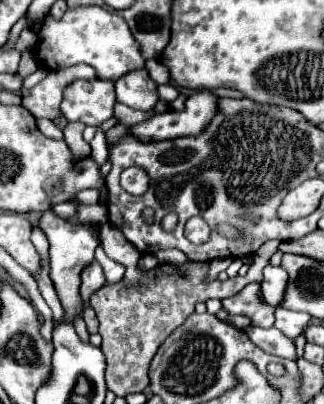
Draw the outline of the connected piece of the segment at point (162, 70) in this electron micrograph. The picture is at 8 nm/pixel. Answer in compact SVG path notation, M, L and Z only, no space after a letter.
M156 58L148 59L145 67L149 72L149 76L157 85L169 83L170 74L160 60L156 60Z

